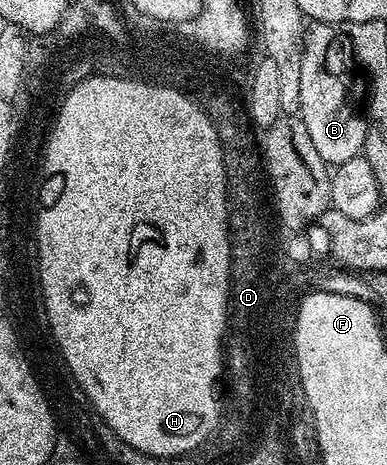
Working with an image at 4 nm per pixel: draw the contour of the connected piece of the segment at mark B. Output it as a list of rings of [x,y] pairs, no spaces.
[[[330,22],[307,23],[300,54],[300,115],[304,126],[308,126],[308,135],[312,138],[312,146],[316,146],[316,154],[320,154],[327,166],[337,166],[348,162],[348,158],[362,155],[368,131],[367,121],[362,121],[350,105],[345,82],[333,76],[326,65],[326,55],[334,44],[334,28],[335,25]]]

